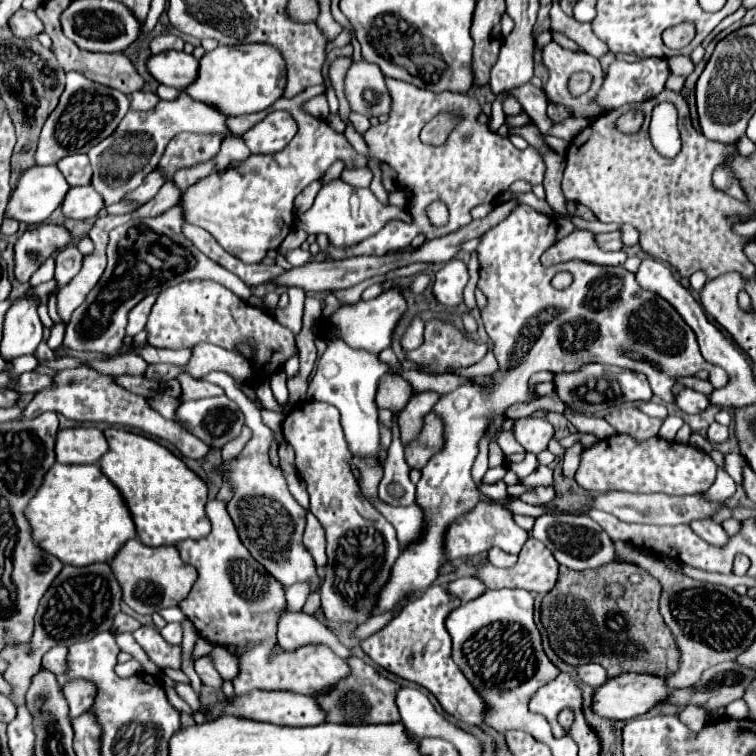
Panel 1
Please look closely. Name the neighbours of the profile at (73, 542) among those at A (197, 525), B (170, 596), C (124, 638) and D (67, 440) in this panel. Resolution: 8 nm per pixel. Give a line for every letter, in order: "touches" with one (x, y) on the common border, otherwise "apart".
A: touches (122, 497)
B: touches (121, 547)
C: apart
D: touches (76, 464)

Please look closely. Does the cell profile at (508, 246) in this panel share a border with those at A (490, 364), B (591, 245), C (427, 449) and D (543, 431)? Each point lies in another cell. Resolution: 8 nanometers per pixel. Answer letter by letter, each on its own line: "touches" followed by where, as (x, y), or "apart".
A: touches (496, 361)
B: touches (576, 259)
C: touches (443, 438)
D: touches (518, 441)

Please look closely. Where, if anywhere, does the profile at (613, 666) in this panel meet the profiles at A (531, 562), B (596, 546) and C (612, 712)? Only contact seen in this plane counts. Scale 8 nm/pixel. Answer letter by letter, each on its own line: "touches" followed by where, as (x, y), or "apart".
A: touches (555, 583)
B: touches (588, 568)
C: touches (638, 673)

